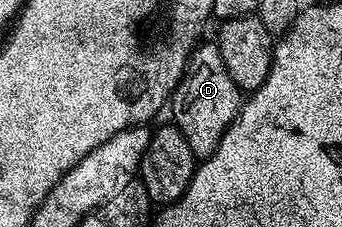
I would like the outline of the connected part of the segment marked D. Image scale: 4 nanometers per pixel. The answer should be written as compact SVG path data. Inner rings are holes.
M214 41L205 42L191 51L183 80L169 99L170 121L183 133L185 140L189 140L189 148L199 160L208 158L215 151L229 124L239 115L241 105L240 88L233 84L233 76L229 76L225 60L221 60L218 45Z

